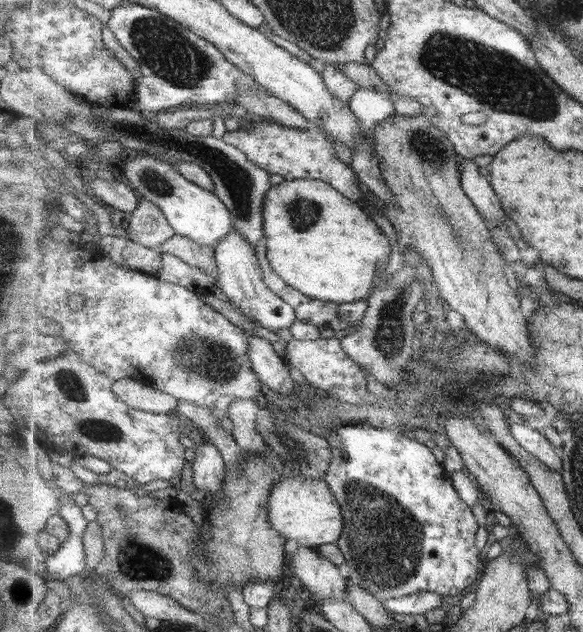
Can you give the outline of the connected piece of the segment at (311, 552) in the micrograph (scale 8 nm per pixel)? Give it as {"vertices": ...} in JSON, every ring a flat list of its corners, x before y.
{"vertices":[[299,546,292,554,289,567,292,570,295,578,298,578,302,585,317,599,323,598,340,598,343,597,347,590,348,579,345,580,339,572,339,568,321,556,317,547]]}

